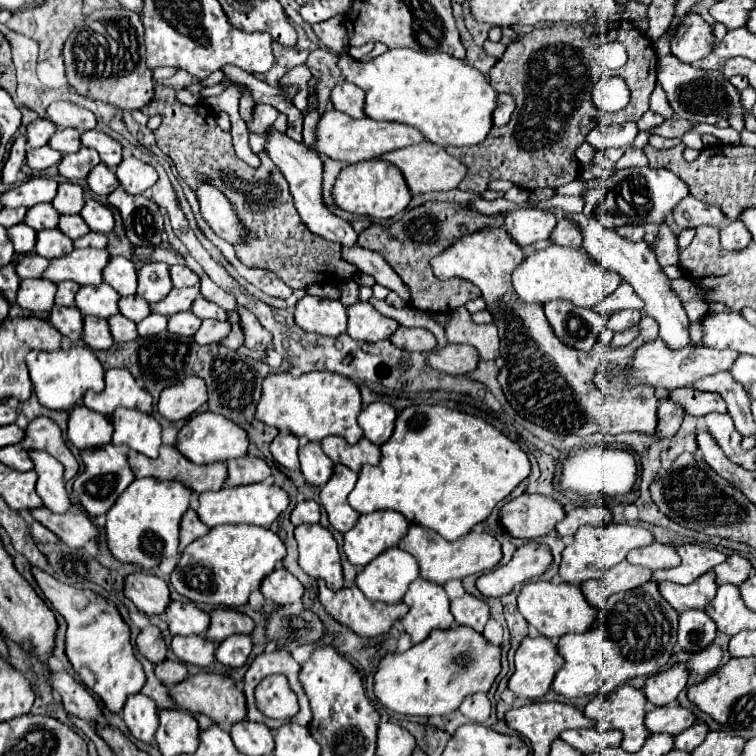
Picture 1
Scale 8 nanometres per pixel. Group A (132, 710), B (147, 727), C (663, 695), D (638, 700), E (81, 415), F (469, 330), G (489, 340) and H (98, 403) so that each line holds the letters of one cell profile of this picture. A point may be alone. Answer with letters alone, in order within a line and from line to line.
A B
C
D
E
F G
H

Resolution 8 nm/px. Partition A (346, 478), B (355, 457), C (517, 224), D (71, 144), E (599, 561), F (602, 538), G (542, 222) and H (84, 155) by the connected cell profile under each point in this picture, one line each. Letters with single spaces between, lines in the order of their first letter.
A
B
C G
D
E F
H

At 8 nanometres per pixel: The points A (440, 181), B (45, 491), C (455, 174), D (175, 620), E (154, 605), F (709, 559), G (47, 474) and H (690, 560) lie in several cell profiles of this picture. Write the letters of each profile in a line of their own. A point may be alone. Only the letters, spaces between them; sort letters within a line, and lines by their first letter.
A C
B G
D
E
F H

